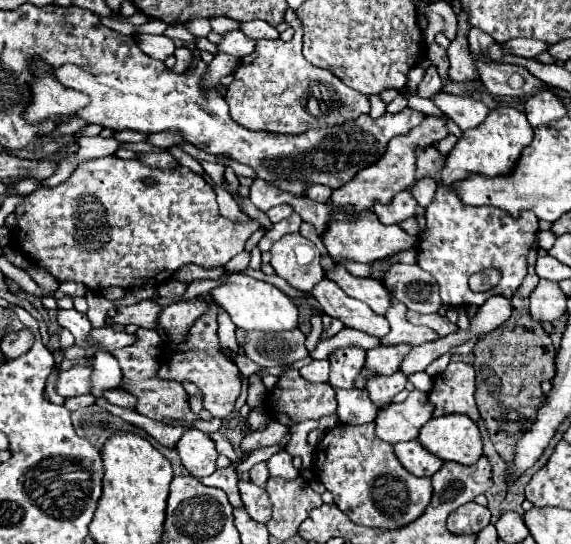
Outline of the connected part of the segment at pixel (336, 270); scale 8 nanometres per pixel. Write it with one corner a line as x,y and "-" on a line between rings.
333,264
329,270
325,270
325,278
339,284
345,294
349,294
355,300
365,302
377,314
385,314
391,304
389,294
379,280
357,278
357,276
349,274
349,270
343,264

